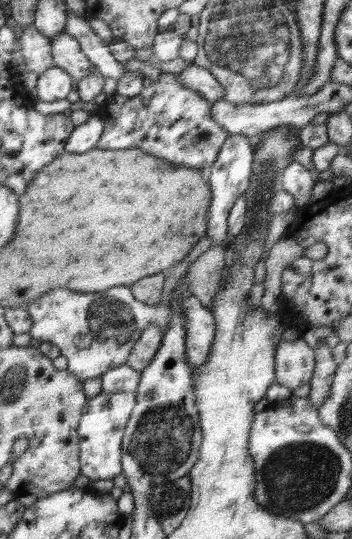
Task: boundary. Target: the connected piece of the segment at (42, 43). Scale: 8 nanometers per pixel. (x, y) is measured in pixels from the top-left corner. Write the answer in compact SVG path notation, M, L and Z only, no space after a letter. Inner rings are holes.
M33 25L22 30L19 45L29 72L43 74L55 66L52 61L50 38L41 34Z

